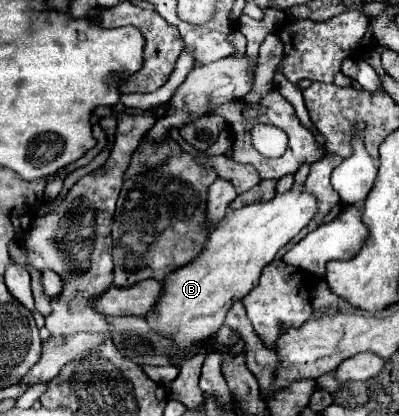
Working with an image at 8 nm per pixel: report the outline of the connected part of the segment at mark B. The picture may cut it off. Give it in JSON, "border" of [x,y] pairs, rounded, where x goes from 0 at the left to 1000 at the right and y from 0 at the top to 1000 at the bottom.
{"border":[[[742,452],[692,466],[672,486],[571,505],[531,553],[511,606],[481,635],[446,644],[441,659],[431,654],[431,663],[411,678],[411,712],[401,716],[401,731],[391,731],[391,745],[366,760],[376,788],[411,808],[431,793],[436,827],[456,846],[471,846],[491,817],[536,803],[561,779],[571,740],[642,688],[662,639],[687,625],[692,606],[717,591],[792,519],[792,510],[792,471],[767,457],[742,462]]]}

